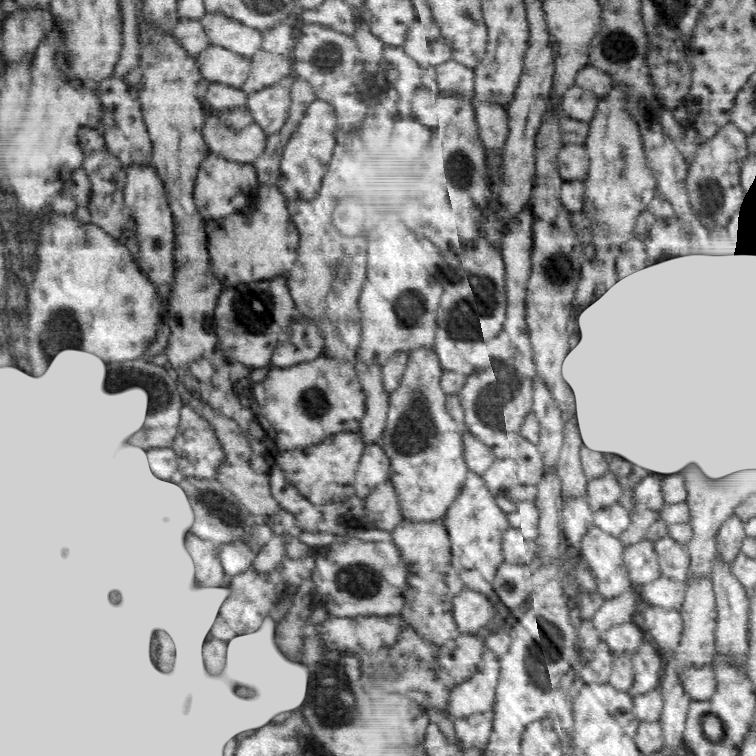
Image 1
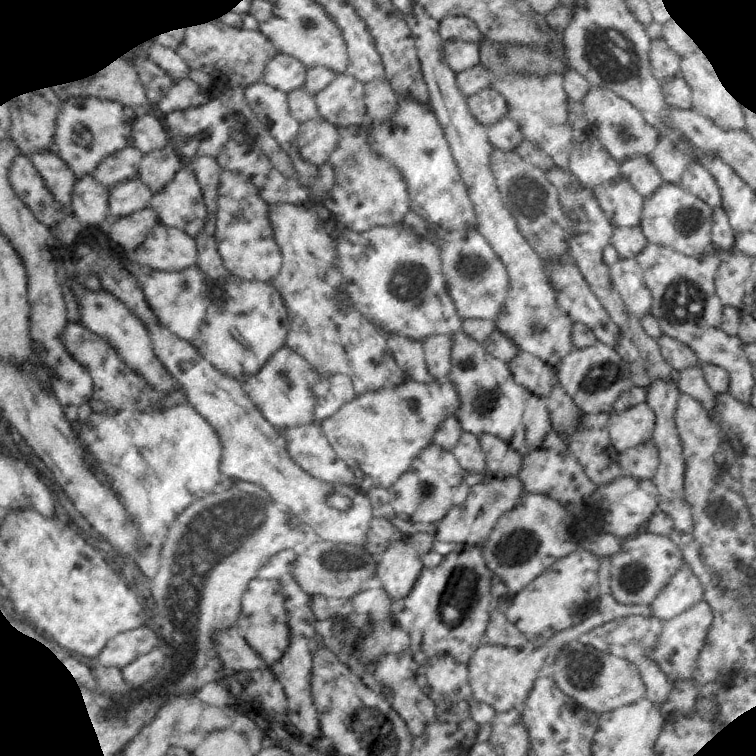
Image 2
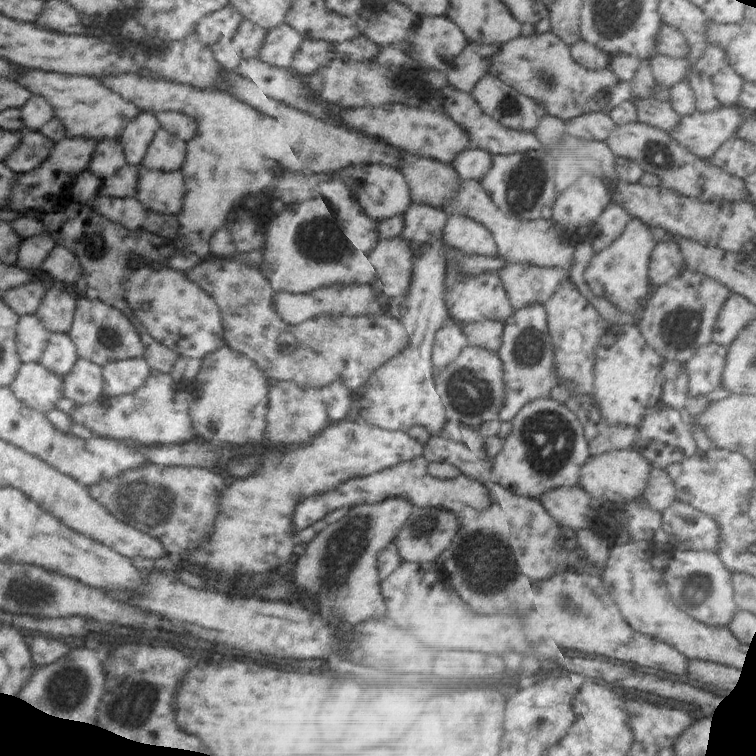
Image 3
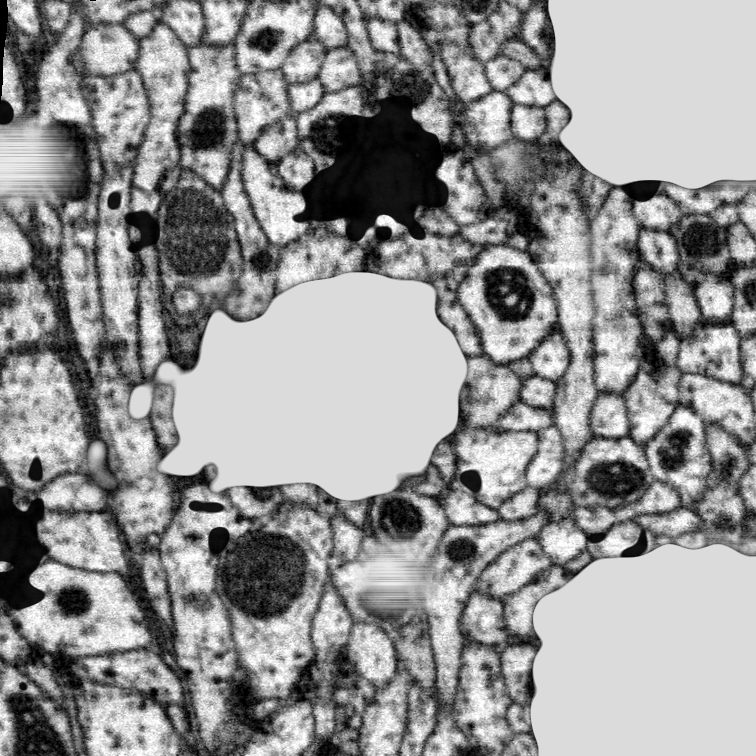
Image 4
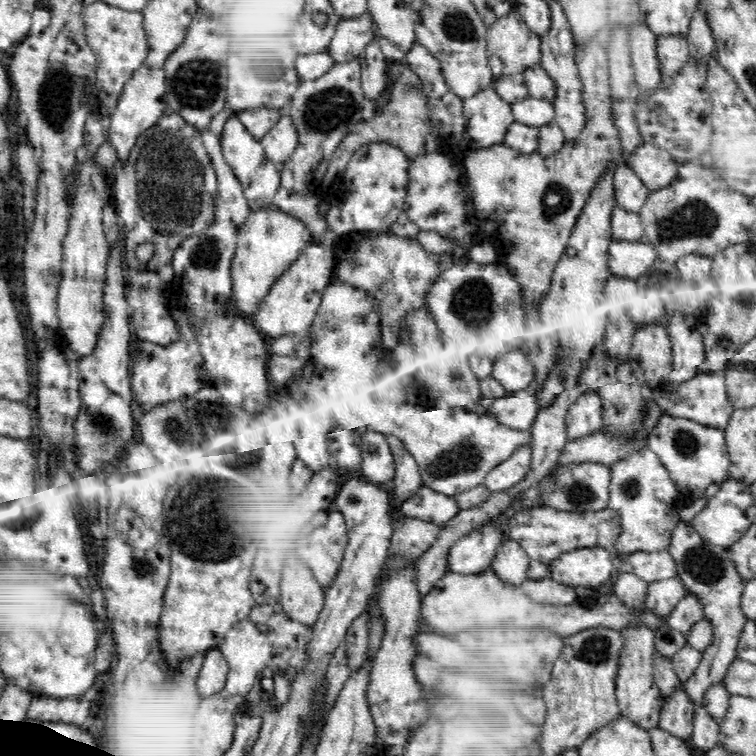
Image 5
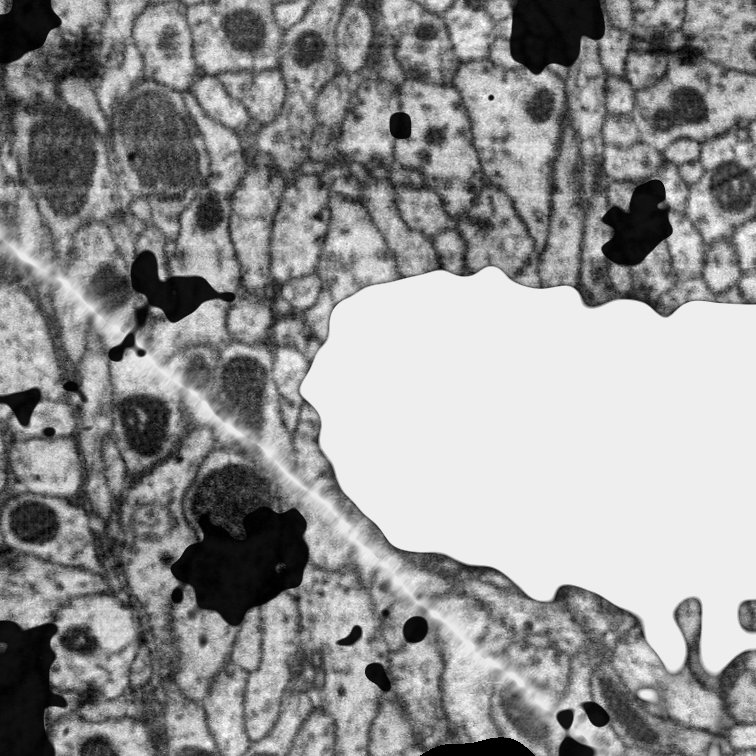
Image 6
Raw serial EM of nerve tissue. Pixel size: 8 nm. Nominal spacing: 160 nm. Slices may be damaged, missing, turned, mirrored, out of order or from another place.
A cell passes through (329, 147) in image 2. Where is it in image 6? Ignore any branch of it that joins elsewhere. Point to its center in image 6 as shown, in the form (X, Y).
(472, 33)

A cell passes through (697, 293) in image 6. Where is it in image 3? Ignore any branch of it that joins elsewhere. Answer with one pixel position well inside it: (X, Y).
(437, 40)

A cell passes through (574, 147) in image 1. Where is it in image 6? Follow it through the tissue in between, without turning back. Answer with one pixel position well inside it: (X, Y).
(637, 164)

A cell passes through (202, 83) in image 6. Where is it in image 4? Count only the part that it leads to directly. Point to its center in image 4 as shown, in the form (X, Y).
(284, 214)

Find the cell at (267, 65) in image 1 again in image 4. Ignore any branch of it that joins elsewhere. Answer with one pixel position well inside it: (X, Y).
(341, 72)

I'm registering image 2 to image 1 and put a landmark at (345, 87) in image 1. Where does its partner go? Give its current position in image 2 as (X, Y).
(236, 150)

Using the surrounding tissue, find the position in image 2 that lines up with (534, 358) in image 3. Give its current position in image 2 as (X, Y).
(496, 512)

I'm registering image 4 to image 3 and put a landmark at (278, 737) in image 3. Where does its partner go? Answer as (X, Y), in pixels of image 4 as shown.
(24, 449)

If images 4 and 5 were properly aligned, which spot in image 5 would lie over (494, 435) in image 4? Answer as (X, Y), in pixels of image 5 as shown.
(463, 435)

